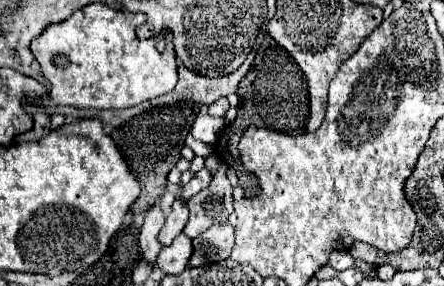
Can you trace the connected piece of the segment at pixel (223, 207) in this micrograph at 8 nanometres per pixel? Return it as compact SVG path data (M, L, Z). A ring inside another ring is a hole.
M209 156L205 166L213 172L213 180L207 190L201 190L187 202L189 222L183 228L183 234L189 238L203 234L215 222L225 222L233 212L233 188L225 176L227 166L219 162L217 156Z

